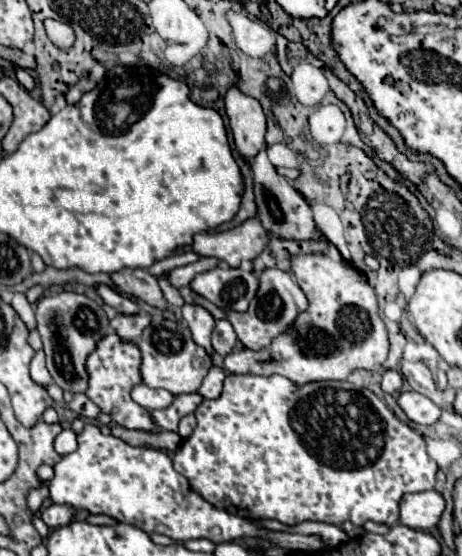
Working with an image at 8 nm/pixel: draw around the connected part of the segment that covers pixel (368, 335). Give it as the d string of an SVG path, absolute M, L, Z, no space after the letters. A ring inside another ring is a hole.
M312 252L312 254L296 254L290 256L292 272L302 288L302 292L308 298L308 310L296 318L296 326L292 330L280 334L268 350L240 350L232 352L224 358L224 368L232 374L282 374L286 378L292 378L296 384L306 382L318 382L318 380L346 380L346 376L352 370L366 368L366 370L380 370L382 362L388 356L388 330L380 318L378 298L374 286L366 280L366 276L356 270L352 264L348 264L340 256L330 256L324 252Z

